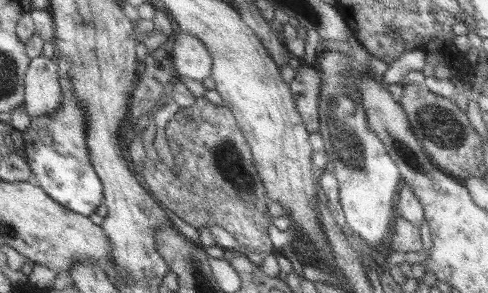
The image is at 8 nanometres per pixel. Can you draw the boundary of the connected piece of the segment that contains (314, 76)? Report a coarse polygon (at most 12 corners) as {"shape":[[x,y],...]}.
{"shape":[[306,64],[287,85],[304,128],[319,127],[320,77]]}

